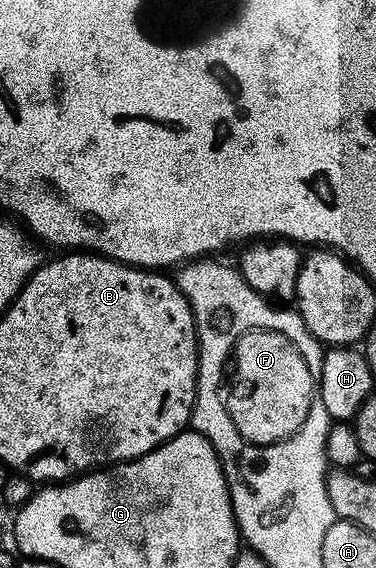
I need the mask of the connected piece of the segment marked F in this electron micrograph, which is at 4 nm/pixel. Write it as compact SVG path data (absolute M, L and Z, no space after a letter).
M250 330L238 338L233 351L235 372L225 408L238 434L260 448L282 443L310 417L315 402L315 379L299 349L276 330Z

